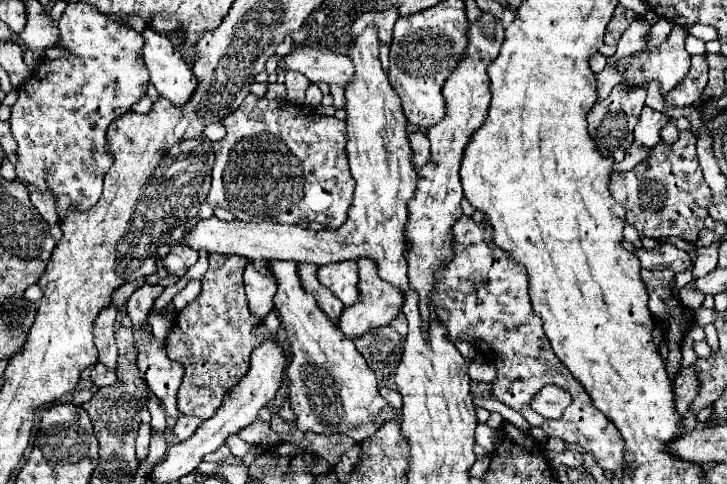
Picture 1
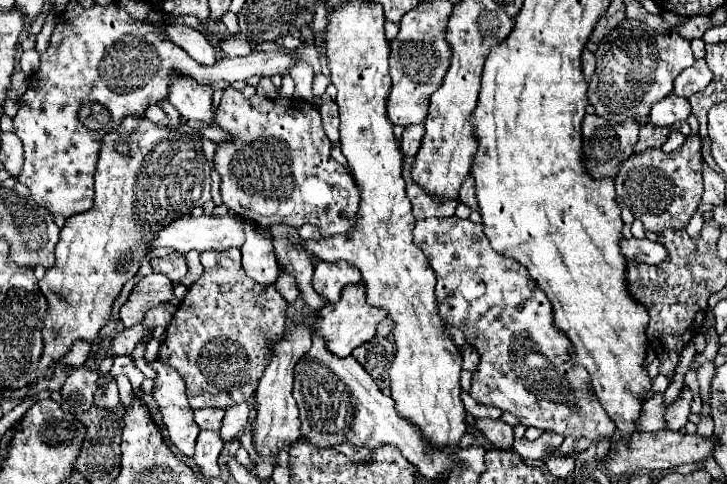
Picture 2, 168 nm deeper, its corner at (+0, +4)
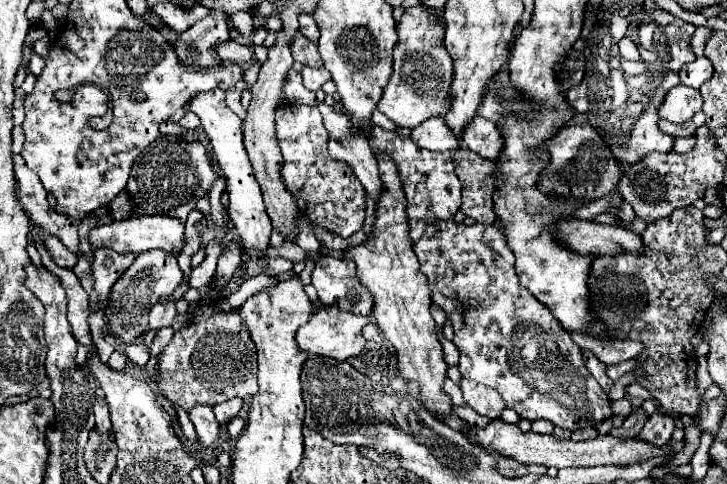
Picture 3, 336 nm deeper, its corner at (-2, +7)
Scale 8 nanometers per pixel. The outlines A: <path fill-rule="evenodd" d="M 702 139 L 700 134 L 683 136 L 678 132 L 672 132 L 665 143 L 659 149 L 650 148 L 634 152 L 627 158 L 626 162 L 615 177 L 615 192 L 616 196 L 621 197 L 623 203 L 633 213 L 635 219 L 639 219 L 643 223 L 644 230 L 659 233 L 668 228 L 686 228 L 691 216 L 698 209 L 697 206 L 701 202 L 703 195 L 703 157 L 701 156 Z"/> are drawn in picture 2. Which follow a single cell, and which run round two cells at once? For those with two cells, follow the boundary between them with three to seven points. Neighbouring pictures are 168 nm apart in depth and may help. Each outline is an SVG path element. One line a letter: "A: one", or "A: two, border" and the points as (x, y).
A: two, border (686, 136), (682, 145), (671, 152), (665, 152), (659, 148)

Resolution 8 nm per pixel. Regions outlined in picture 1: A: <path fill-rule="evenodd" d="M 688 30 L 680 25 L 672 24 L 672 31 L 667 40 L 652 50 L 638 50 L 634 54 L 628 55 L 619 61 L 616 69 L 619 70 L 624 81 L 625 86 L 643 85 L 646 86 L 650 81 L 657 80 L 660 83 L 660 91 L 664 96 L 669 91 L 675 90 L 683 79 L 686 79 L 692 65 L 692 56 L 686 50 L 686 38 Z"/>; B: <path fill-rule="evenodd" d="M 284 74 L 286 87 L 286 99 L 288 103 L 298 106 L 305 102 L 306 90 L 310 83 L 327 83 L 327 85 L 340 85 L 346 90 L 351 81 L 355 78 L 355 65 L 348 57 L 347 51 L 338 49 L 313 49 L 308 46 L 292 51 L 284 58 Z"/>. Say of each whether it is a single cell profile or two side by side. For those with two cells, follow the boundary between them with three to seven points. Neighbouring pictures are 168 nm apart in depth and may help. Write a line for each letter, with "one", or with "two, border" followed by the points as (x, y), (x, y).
A: one
B: two, border (284, 70), (298, 70), (310, 82)

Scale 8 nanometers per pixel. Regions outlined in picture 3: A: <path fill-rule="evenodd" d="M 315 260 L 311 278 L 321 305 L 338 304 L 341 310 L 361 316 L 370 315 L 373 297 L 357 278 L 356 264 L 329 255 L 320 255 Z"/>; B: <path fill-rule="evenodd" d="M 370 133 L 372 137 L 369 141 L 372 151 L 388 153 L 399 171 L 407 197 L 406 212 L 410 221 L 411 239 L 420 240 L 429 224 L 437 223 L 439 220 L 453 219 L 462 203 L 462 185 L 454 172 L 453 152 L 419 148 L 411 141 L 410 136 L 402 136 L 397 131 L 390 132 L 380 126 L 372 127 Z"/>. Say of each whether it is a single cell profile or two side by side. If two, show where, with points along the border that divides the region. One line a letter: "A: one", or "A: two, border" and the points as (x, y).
A: one
B: one

